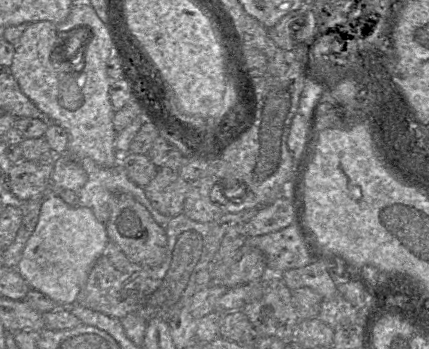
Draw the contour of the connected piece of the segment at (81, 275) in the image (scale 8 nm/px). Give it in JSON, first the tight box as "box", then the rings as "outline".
{"box":[16,194,109,306],"outline":[[[46,194],[37,225],[16,269],[32,289],[47,295],[59,306],[77,304],[82,286],[109,242],[105,224],[97,220],[90,208],[73,207],[58,194]]]}

